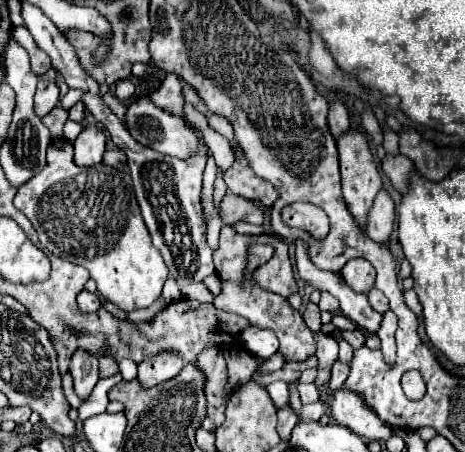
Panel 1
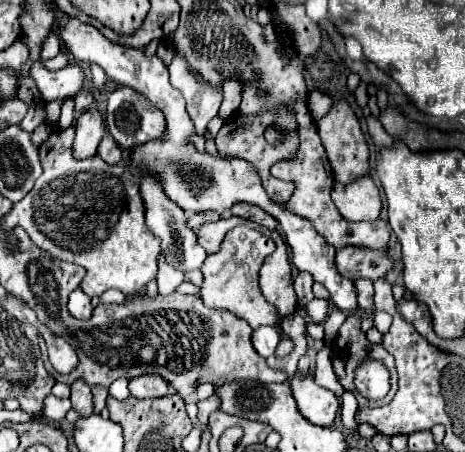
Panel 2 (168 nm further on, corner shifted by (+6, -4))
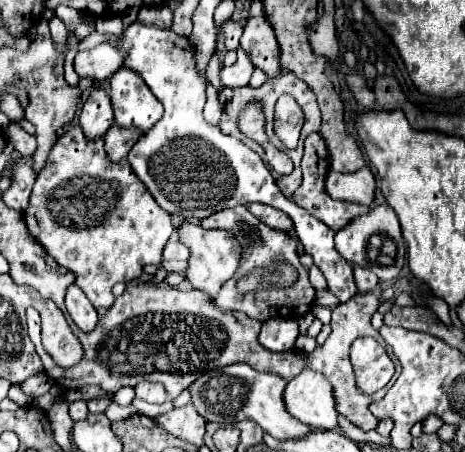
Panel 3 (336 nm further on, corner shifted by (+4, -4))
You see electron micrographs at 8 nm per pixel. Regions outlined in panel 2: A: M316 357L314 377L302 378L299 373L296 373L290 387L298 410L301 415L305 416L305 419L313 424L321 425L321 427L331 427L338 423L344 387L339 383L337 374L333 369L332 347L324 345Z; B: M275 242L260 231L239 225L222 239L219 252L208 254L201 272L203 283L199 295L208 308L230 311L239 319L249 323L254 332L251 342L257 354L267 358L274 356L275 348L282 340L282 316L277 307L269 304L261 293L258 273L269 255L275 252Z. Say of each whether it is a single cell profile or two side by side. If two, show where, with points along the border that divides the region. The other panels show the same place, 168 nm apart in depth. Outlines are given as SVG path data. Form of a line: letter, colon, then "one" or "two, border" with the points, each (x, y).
A: two, border (313, 377), (321, 386), (329, 388), (340, 399)
B: two, border (254, 330), (261, 325), (269, 325), (277, 327), (281, 331)

